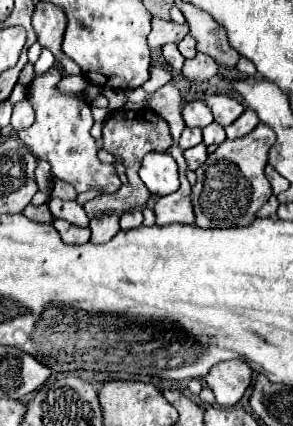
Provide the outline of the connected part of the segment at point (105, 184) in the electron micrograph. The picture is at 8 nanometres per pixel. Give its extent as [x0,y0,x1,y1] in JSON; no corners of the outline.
[18,65,120,193]

